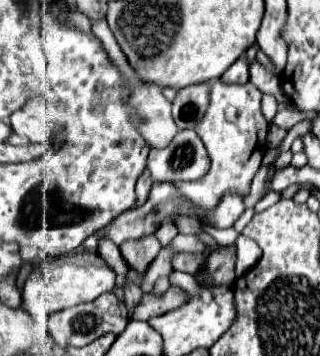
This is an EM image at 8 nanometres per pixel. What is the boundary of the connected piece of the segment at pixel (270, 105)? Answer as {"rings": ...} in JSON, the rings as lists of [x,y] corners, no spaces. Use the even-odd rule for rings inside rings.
{"rings":[[[264,94],[262,96],[261,105],[262,113],[263,115],[265,115],[265,119],[267,119],[267,121],[271,121],[271,119],[273,119],[273,115],[275,115],[275,113],[277,113],[279,109],[279,107],[277,107],[278,104],[275,100],[275,97],[268,94]]]}

